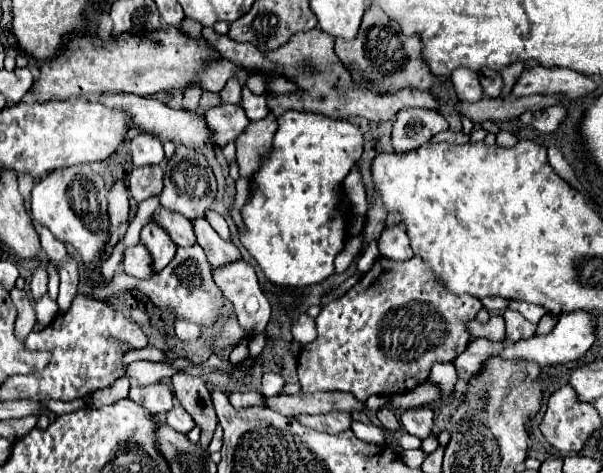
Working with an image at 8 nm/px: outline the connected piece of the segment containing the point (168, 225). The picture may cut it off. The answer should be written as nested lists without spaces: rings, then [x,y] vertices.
[[[162,207],[158,213],[152,215],[152,221],[158,223],[178,247],[196,243],[196,237],[192,237],[192,223],[186,217],[182,217],[180,213],[174,213]]]

